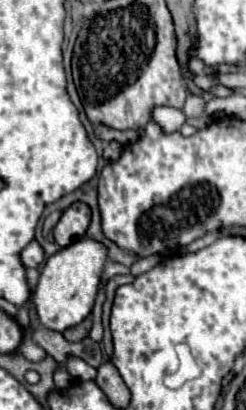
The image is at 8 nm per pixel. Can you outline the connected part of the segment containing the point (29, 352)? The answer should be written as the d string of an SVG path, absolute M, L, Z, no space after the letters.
M23 330L23 340L19 344L19 354L25 356L27 360L31 360L31 362L39 362L39 360L45 358L45 350L31 340L31 336L29 336L27 330Z

